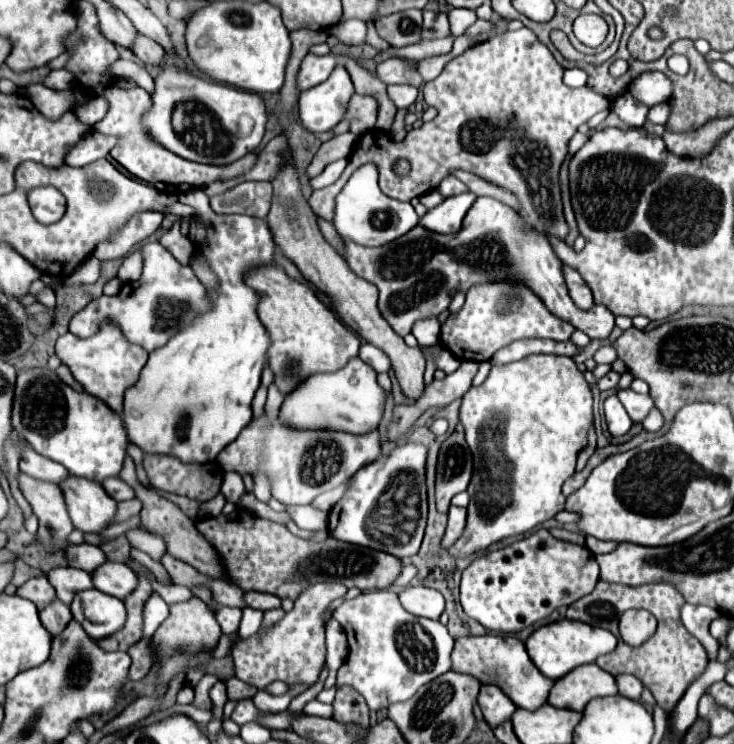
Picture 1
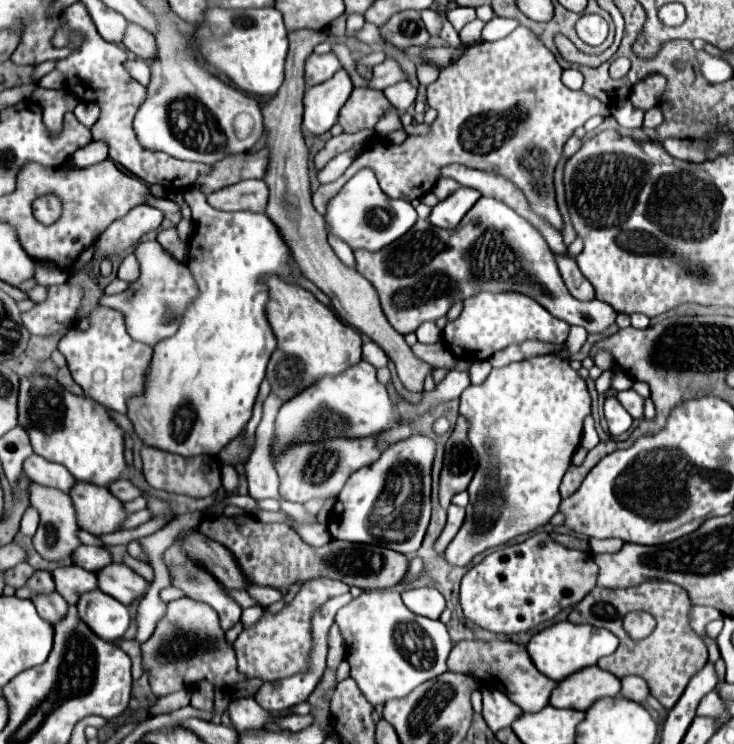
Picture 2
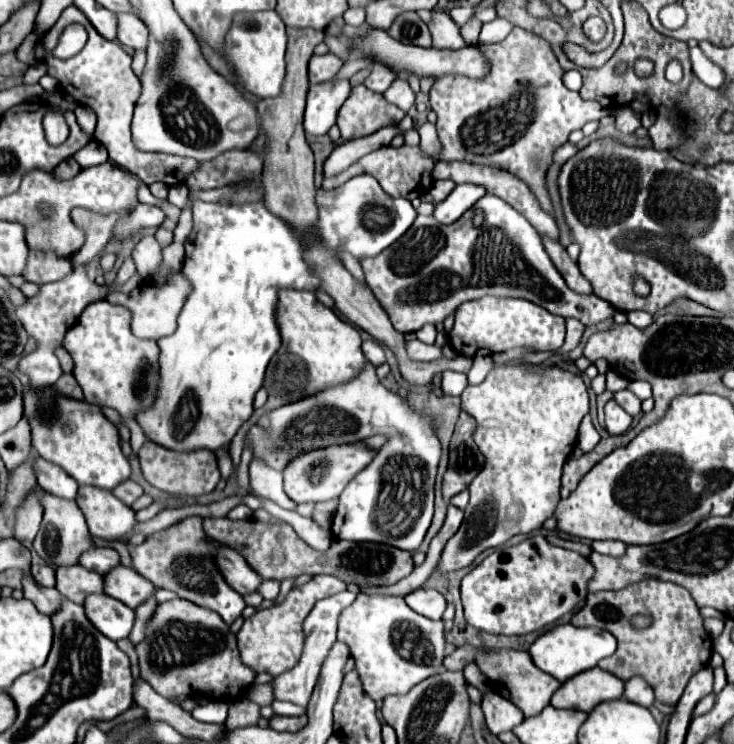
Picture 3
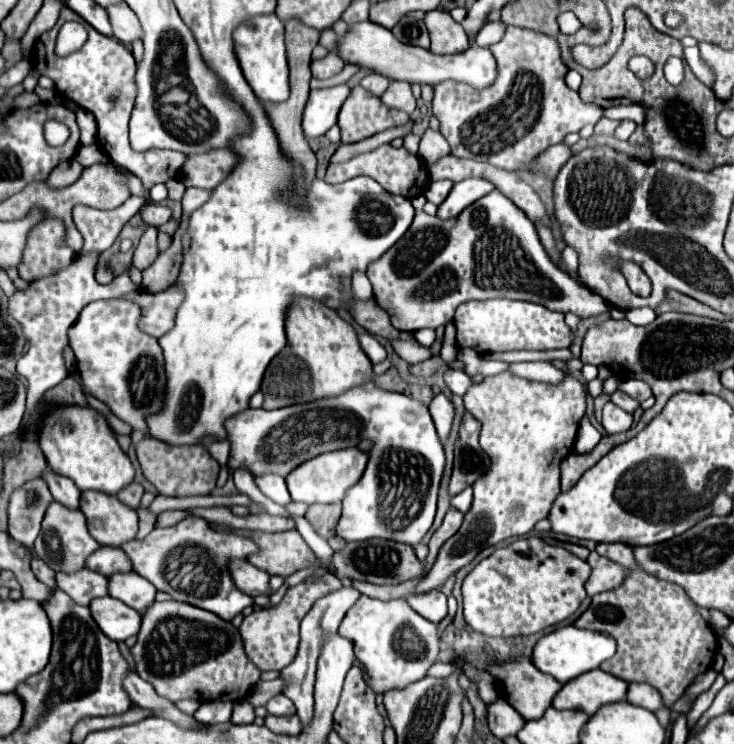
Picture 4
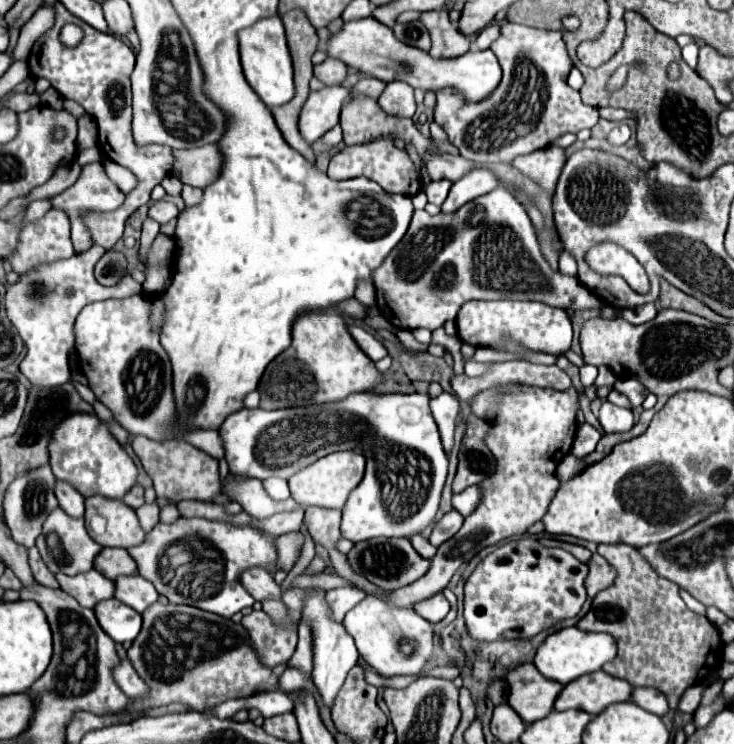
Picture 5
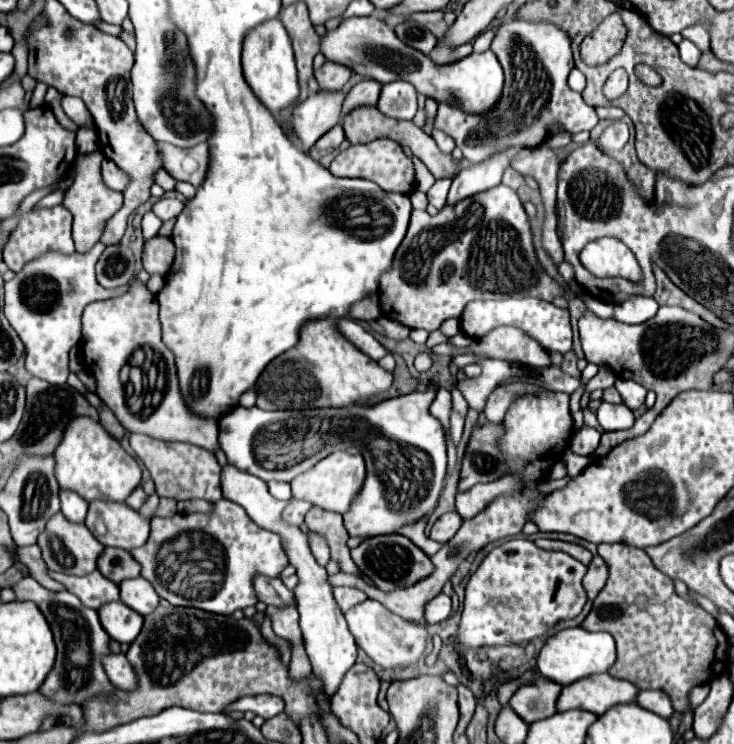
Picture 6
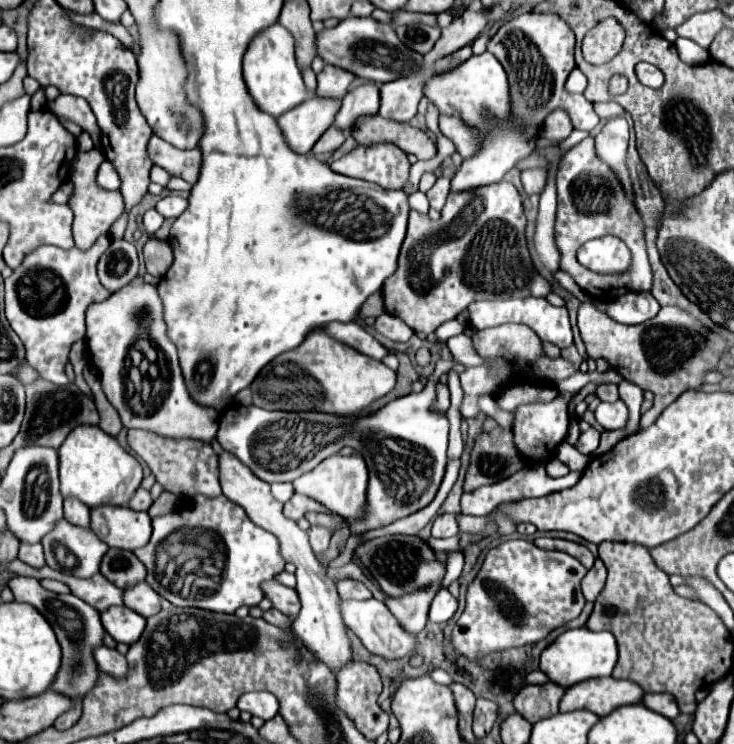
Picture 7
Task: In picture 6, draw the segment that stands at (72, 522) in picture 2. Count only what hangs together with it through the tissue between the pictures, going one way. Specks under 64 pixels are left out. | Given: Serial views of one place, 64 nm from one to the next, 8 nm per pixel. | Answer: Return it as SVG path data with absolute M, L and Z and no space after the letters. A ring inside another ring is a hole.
M62 512L52 516L52 520L48 520L46 530L38 536L38 546L42 550L42 558L48 566L48 570L68 572L68 574L76 574L76 576L86 576L86 574L94 572L96 570L96 560L104 550L104 546L92 536L92 532L84 524L72 524L70 520L64 518ZM62 556L70 556L72 564L66 566Z

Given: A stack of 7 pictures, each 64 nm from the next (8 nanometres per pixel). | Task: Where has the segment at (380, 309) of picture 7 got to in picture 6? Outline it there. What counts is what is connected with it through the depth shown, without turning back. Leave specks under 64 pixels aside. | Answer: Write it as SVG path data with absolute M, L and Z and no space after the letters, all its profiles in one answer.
M364 298L358 300L350 306L348 316L354 320L376 320L380 318L380 306L378 306L378 298Z

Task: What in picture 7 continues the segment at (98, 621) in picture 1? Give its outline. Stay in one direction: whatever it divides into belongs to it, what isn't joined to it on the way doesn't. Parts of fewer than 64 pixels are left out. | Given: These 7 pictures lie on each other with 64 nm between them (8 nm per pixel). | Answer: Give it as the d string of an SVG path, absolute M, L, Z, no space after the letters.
M126 606L108 608L108 612L102 612L100 618L102 618L104 630L116 642L124 642L124 644L134 644L146 626L146 618L142 618L140 614L136 614Z

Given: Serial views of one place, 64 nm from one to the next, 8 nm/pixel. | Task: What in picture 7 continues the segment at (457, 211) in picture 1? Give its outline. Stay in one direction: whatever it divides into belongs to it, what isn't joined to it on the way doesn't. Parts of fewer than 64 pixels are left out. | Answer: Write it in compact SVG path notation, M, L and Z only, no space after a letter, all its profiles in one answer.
M490 52L468 58L460 68L454 68L454 72L444 72L444 76L432 74L426 80L424 96L430 102L434 102L442 114L458 116L468 126L474 126L480 132L486 132L480 154L476 154L470 160L464 160L458 172L454 174L452 178L454 192L466 192L478 186L500 182L502 176L516 166L518 160L526 158L534 150L536 136L522 132L518 128L520 124L510 118L508 78L502 64Z

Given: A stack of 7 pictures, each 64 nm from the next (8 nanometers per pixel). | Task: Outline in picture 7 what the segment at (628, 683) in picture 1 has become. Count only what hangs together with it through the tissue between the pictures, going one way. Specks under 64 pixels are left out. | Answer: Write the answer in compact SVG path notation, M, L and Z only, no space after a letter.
M644 694L644 702L642 702L648 710L654 710L670 720L674 720L678 716L678 704L674 700L674 696L668 694Z

